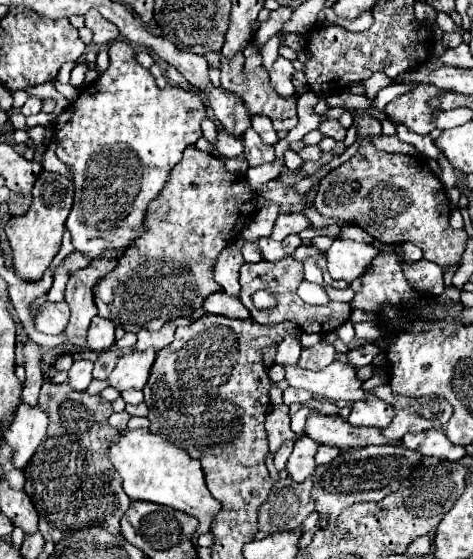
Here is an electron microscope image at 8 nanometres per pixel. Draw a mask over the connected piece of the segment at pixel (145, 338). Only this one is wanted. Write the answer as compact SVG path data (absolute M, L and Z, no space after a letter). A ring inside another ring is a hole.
M168 320L160 330L156 332L148 332L148 330L140 330L138 332L138 340L136 344L132 346L132 350L148 350L148 348L154 348L154 350L160 350L162 346L168 346L174 338L174 330L178 328L178 320Z

